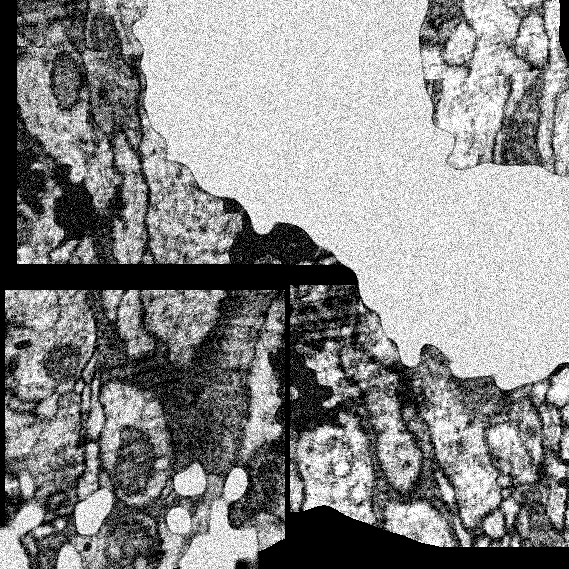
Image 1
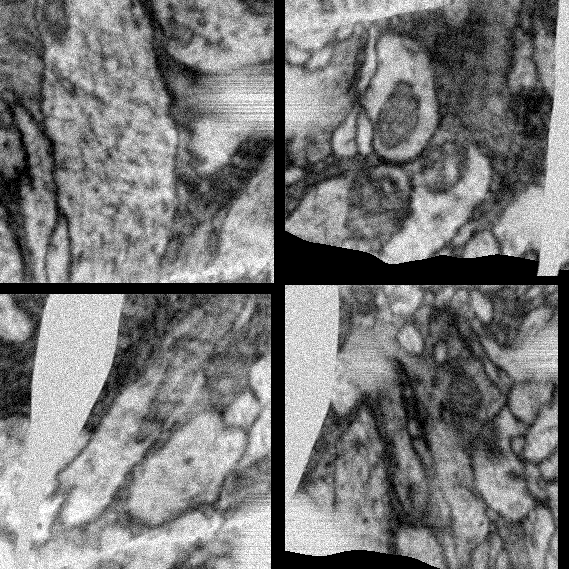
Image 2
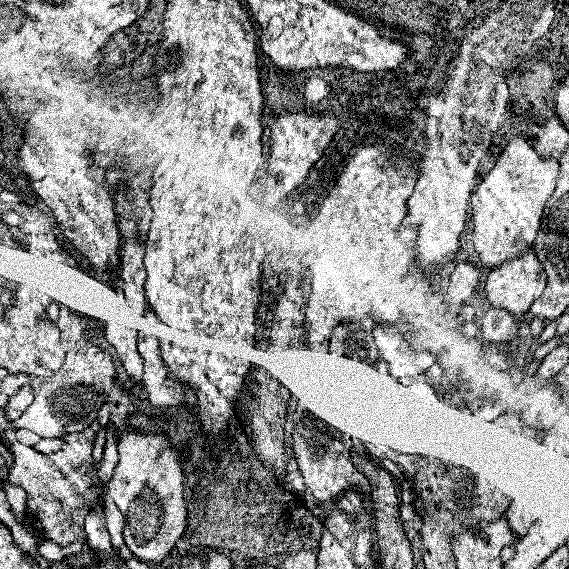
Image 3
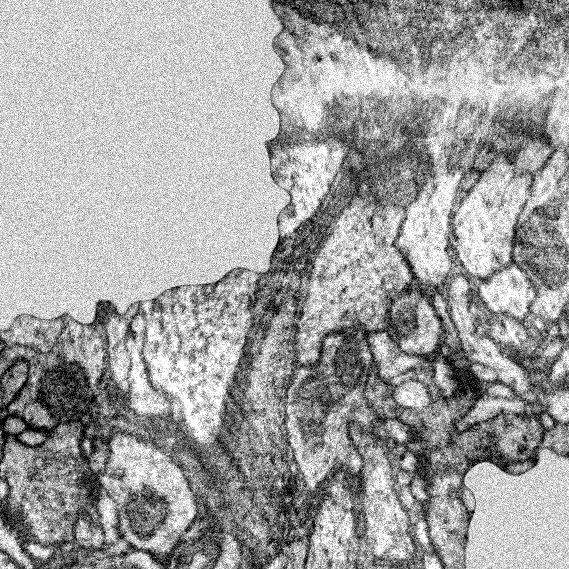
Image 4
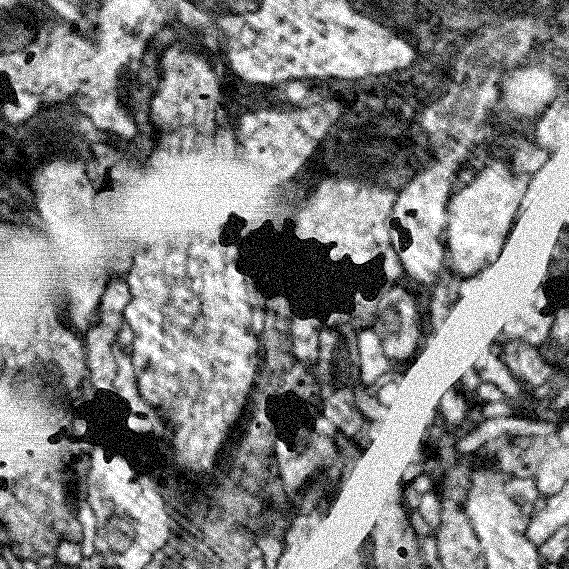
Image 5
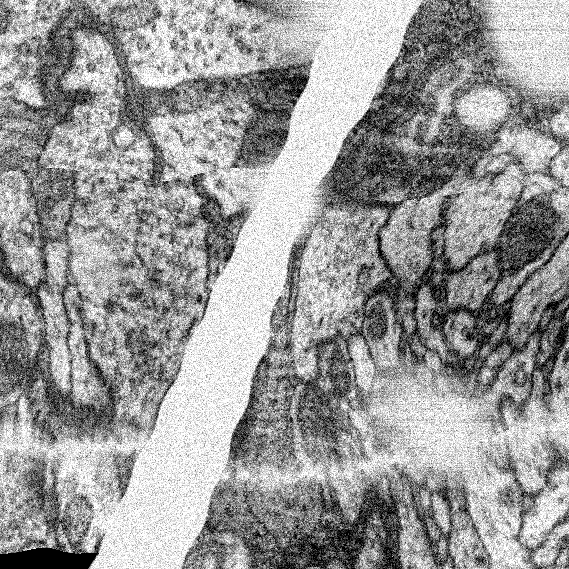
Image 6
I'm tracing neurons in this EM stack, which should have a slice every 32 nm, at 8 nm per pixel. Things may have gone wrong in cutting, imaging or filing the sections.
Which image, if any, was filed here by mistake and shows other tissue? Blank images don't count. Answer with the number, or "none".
none

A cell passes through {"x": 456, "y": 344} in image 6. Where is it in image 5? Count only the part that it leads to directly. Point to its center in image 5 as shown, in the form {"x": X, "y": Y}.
{"x": 528, "y": 367}

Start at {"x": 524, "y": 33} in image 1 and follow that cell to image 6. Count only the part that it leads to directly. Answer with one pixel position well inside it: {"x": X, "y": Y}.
{"x": 566, "y": 169}

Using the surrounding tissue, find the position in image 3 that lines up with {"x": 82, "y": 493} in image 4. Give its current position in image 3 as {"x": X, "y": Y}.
{"x": 93, "y": 500}

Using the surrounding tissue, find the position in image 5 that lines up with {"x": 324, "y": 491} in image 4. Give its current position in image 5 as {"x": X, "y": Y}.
{"x": 303, "y": 488}

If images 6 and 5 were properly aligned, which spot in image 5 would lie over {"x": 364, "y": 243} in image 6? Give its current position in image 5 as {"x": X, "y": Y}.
{"x": 372, "y": 234}

